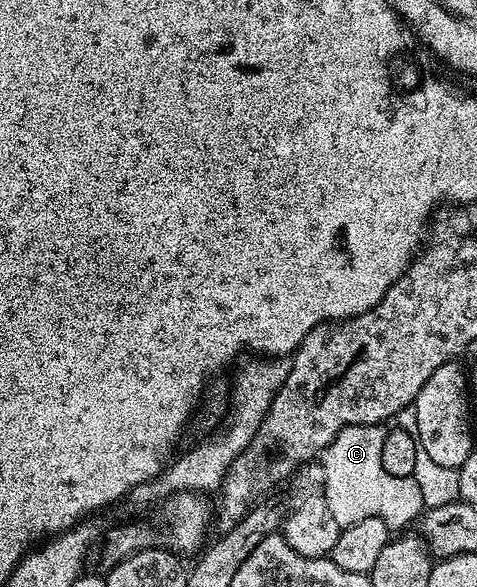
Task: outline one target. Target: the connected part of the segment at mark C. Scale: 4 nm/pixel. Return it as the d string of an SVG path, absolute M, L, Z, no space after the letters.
M384 425L348 426L337 433L335 440L331 440L331 444L320 455L326 508L341 528L359 520L378 518L388 524L390 531L401 532L408 527L405 526L408 522L416 523L426 509L413 477L400 478L383 472L381 453L386 433Z

